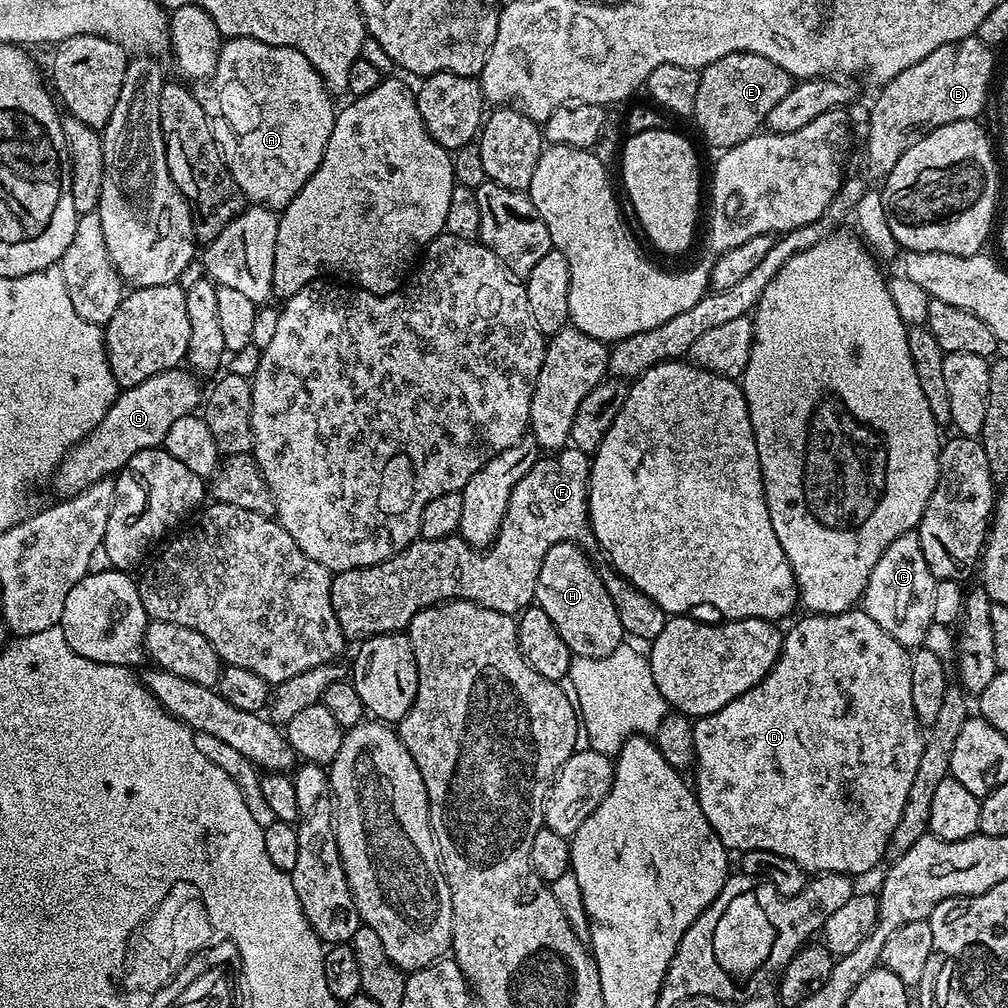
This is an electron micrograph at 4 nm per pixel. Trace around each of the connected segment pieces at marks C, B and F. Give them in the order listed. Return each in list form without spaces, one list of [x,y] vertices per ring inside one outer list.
[[[915,531],[907,532],[894,538],[894,542],[890,542],[890,546],[886,546],[882,558],[878,558],[868,579],[868,584],[864,587],[863,611],[868,612],[870,618],[874,618],[874,622],[878,622],[878,626],[882,626],[882,630],[886,630],[886,634],[890,634],[890,638],[894,638],[903,648],[915,650],[927,641],[924,639],[928,636],[928,628],[933,627],[932,607],[934,606],[936,582],[937,579],[933,576],[930,566],[926,566],[926,558],[922,558],[919,535]]]
[[[973,34],[956,44],[938,46],[934,54],[926,54],[922,62],[914,62],[914,66],[883,85],[868,116],[868,145],[864,152],[868,155],[869,174],[877,178],[887,176],[898,158],[931,129],[959,120],[976,120],[984,103],[990,100],[988,83],[994,80],[992,52],[989,45]]]
[[[574,447],[560,449],[555,454],[544,454],[534,466],[512,488],[510,502],[506,506],[506,518],[502,518],[500,533],[496,541],[483,550],[477,550],[459,535],[447,536],[441,540],[415,539],[409,548],[403,548],[388,560],[378,562],[369,568],[355,568],[337,572],[332,578],[330,602],[338,618],[338,626],[349,641],[363,642],[372,636],[387,632],[403,633],[408,623],[423,608],[432,604],[442,604],[445,600],[473,600],[490,610],[515,617],[535,601],[536,579],[542,558],[546,558],[549,544],[562,540],[584,542],[592,535],[592,523],[588,520],[588,474],[590,471],[589,453]]]

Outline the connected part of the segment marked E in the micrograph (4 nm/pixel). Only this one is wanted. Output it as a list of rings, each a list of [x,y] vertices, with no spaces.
[[[735,52],[699,69],[698,98],[691,119],[715,150],[727,150],[746,142],[765,127],[770,110],[791,90],[794,78],[770,60],[754,52]]]

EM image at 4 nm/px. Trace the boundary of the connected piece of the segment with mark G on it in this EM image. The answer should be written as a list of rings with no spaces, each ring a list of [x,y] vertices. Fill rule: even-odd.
[[[178,367],[154,374],[154,378],[138,382],[138,386],[123,389],[94,431],[64,453],[54,472],[56,488],[61,492],[59,495],[64,498],[74,496],[88,485],[119,473],[134,454],[161,447],[166,430],[170,430],[178,418],[193,415],[201,407],[202,388],[200,392],[195,379],[197,377],[191,371]]]

